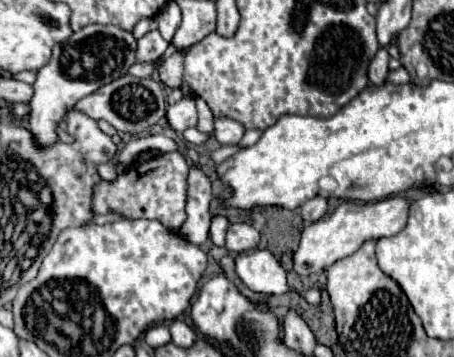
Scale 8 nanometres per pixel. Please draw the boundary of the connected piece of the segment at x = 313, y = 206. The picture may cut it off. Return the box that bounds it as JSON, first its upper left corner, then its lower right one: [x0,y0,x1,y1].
[300,196,328,222]

